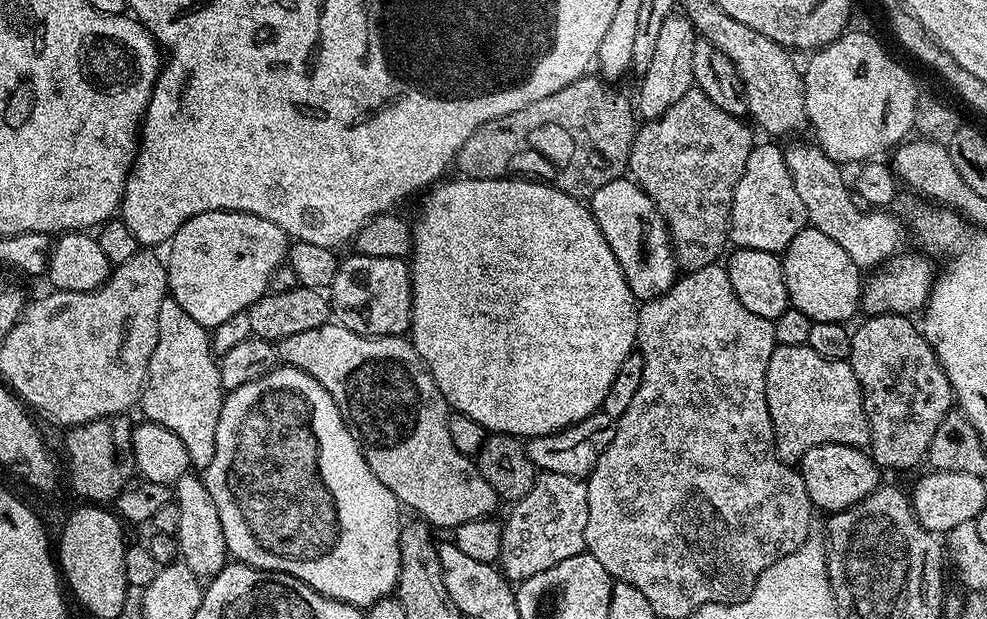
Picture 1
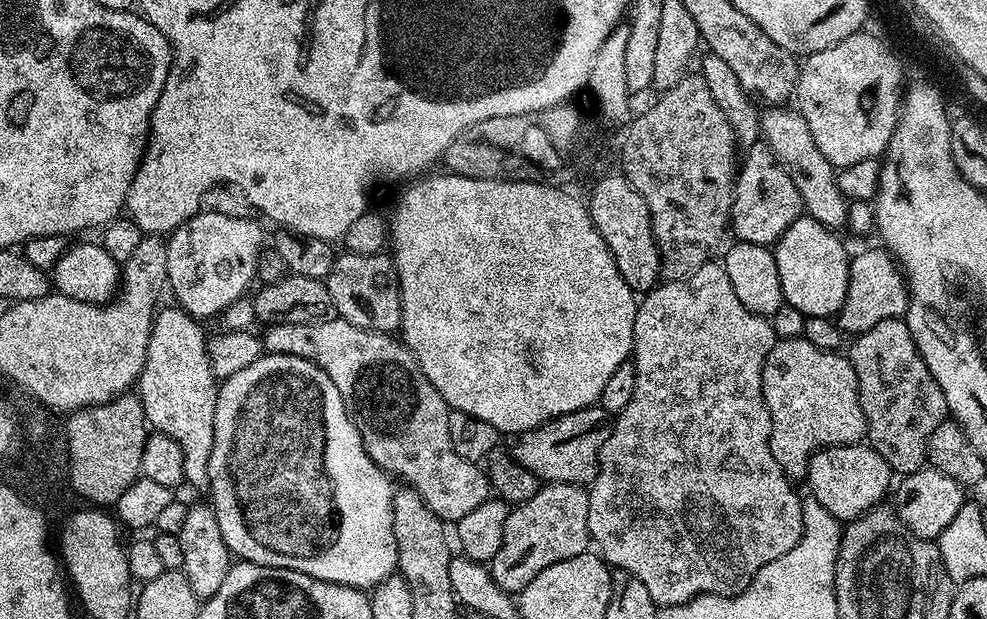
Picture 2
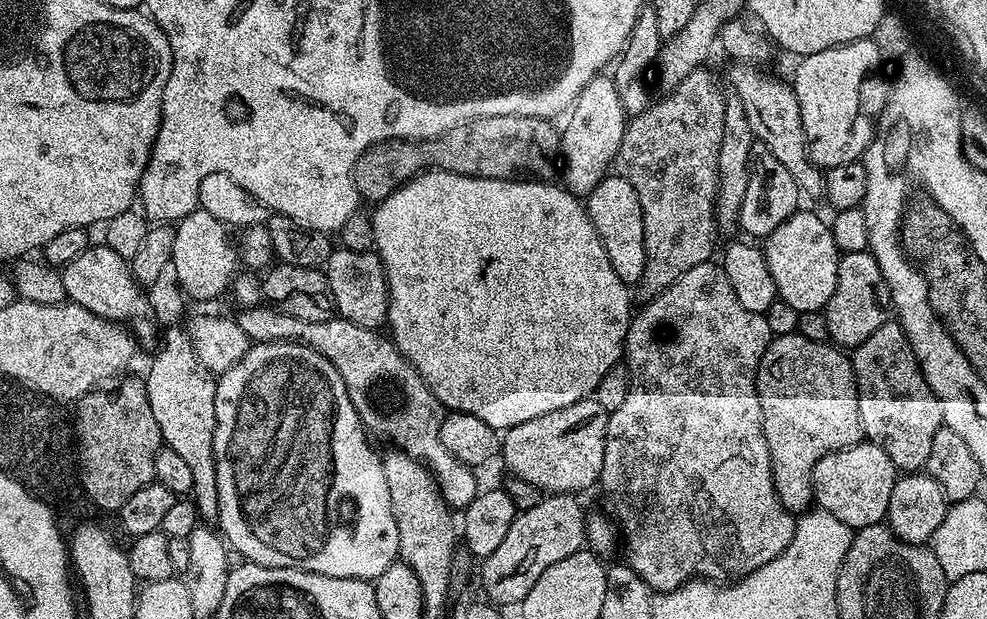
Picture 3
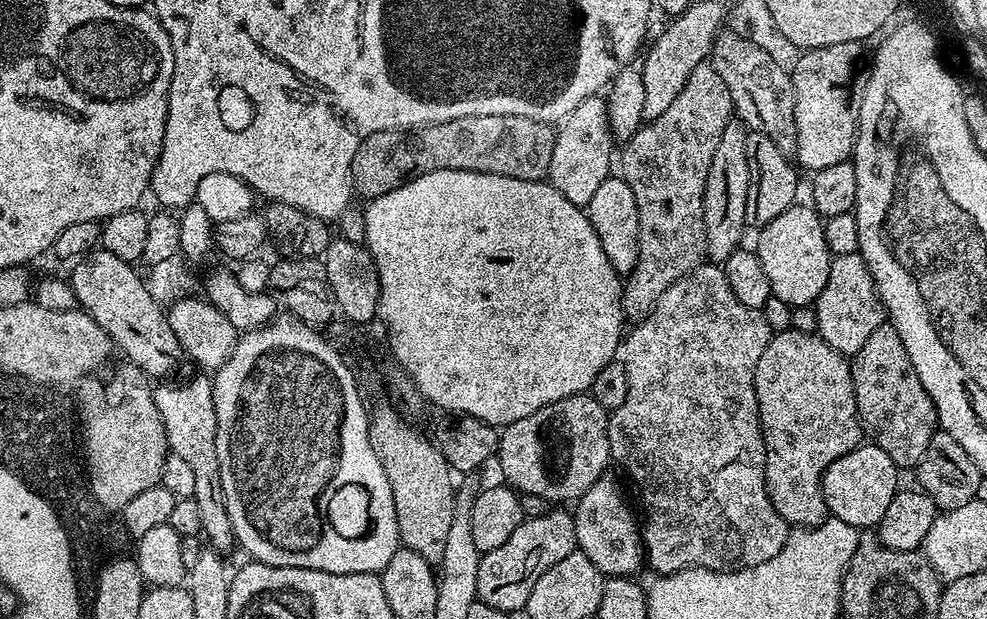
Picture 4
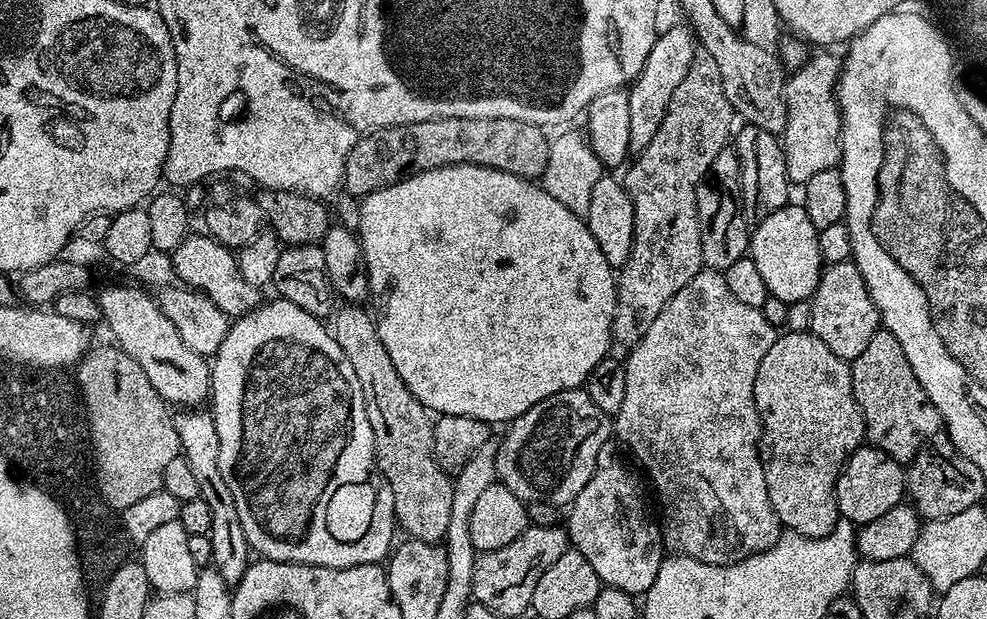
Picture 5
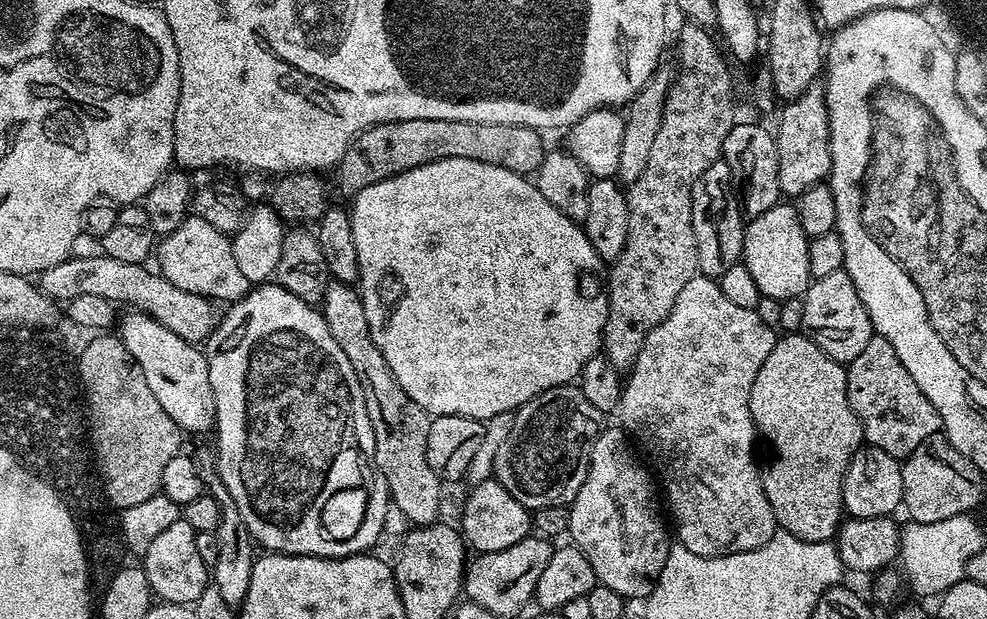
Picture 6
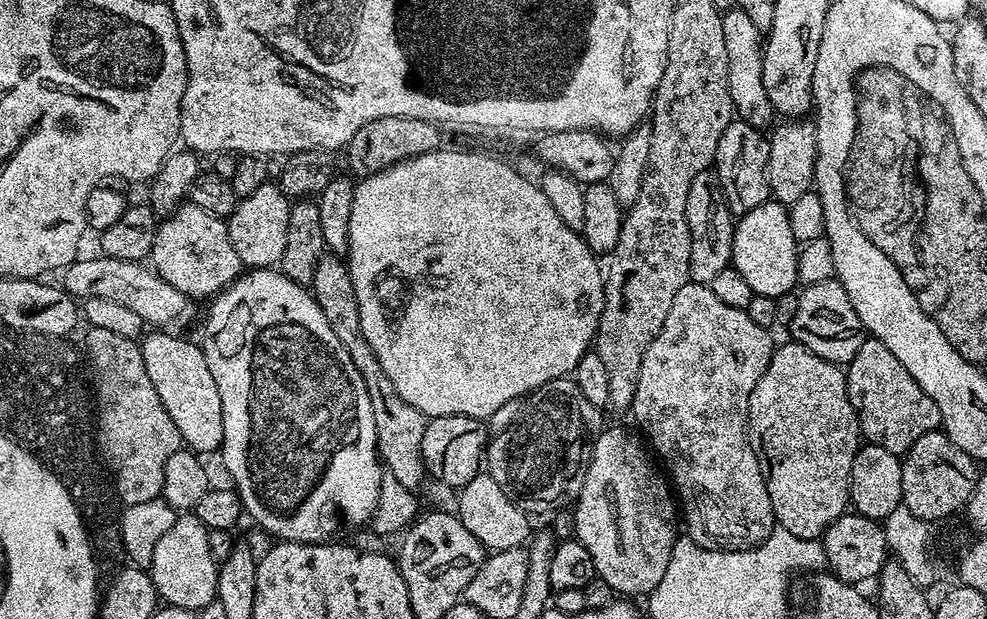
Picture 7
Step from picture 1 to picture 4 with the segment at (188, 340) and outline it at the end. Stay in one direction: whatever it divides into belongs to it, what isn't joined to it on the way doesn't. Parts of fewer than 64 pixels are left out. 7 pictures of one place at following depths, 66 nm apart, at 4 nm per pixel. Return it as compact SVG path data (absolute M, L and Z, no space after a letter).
M196 374L185 384L168 384L172 382L160 382L154 388L154 402L158 406L158 414L162 414L162 426L166 426L166 436L168 447L171 452L178 454L190 465L194 473L194 494L190 497L194 502L198 502L198 511L202 517L203 535L208 536L208 540L213 549L221 554L228 554L231 548L237 547L234 526L230 526L230 513L226 511L226 494L222 494L222 474L218 466L218 446L216 445L216 431L218 422L216 421L216 411L214 410L214 398L212 397L212 380L207 375Z

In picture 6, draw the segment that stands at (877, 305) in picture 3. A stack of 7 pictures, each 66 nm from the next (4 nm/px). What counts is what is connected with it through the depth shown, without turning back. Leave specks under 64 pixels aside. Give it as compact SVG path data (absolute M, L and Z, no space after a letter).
M837 270L825 276L817 275L808 285L802 299L803 335L810 337L830 358L845 366L851 364L854 358L858 358L858 354L862 354L866 342L870 342L874 329L866 306L862 306L862 298L858 298L858 290L854 290L850 274Z

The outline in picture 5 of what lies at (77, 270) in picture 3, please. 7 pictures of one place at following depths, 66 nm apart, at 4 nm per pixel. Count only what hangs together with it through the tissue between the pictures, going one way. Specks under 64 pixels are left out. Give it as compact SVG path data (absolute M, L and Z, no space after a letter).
M108 284L101 292L98 292L100 302L100 314L103 323L108 323L108 328L112 331L115 343L126 354L130 354L130 358L134 358L134 362L138 362L138 366L142 366L142 370L146 373L146 378L150 378L150 386L154 386L154 390L158 390L158 394L169 405L179 406L184 410L192 410L209 399L210 389L212 387L212 373L210 364L207 359L198 354L194 354L194 350L190 350L190 346L186 346L186 342L182 342L182 334L178 334L178 330L174 330L174 322L170 322L170 318L166 318L166 314L162 314L159 303L155 299L152 300L147 296L145 289L140 286L131 288L128 284Z

